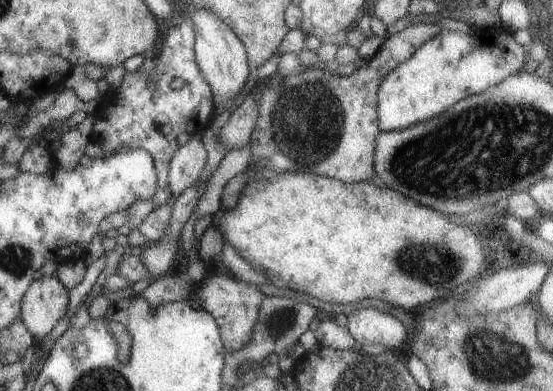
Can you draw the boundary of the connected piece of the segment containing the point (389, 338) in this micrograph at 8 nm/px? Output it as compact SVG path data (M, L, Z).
M358 307L346 316L345 328L361 345L378 343L386 349L398 347L408 337L402 323L372 307Z

